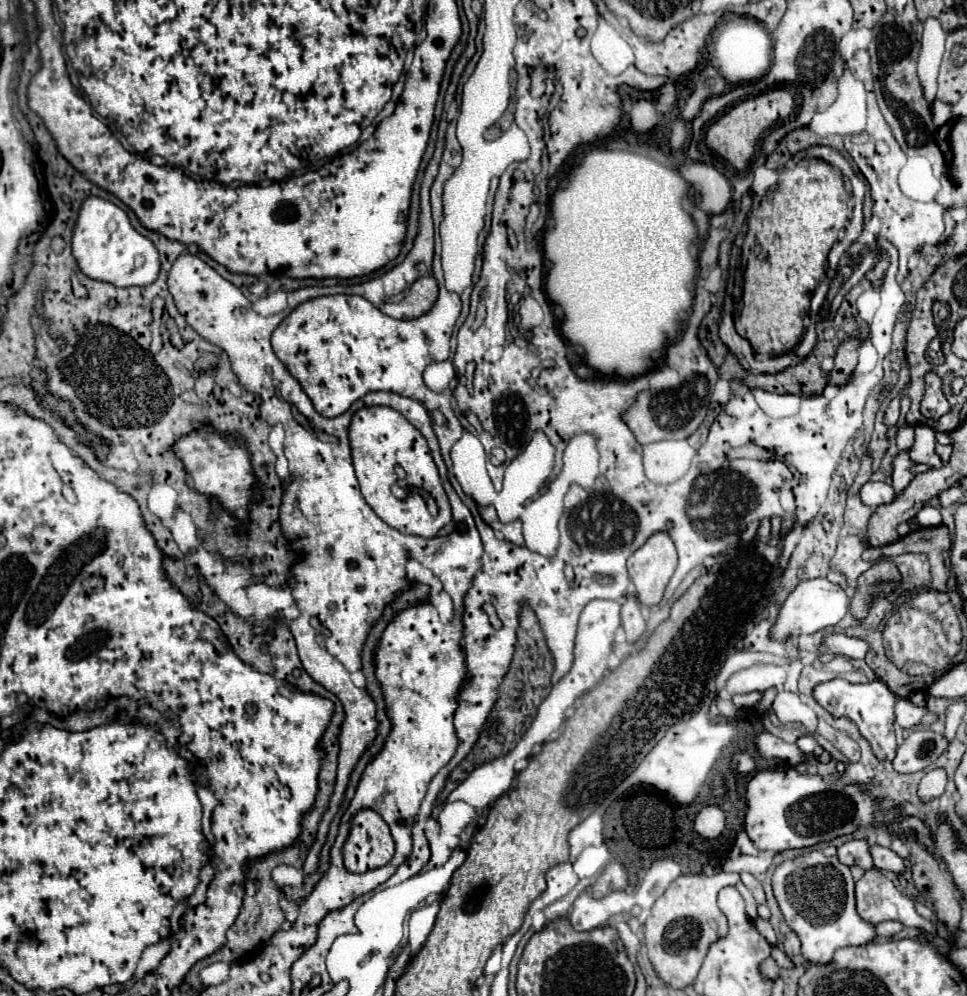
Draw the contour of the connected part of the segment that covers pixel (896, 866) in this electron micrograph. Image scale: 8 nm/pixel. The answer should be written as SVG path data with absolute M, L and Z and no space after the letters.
M871 846L871 856L873 856L873 864L879 870L889 870L895 874L901 874L905 870L903 860L889 848L883 846Z

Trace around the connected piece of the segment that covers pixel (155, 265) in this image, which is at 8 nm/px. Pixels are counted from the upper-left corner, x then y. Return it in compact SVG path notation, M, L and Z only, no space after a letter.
M89 196L81 204L79 218L73 226L71 250L79 270L87 278L109 282L119 288L147 286L159 274L159 254L153 242L135 232L127 214L119 206L97 196Z

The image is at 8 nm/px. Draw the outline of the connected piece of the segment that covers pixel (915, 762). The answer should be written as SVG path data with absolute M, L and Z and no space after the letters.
M921 728L911 732L905 742L897 748L897 756L893 760L893 768L901 774L911 774L933 764L949 746L949 740L933 732L929 728Z

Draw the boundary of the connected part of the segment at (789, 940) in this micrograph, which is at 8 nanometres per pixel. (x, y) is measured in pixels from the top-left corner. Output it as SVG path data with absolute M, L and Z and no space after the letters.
M789 932L783 940L783 946L785 946L785 954L791 956L791 954L799 954L799 938L795 932Z

